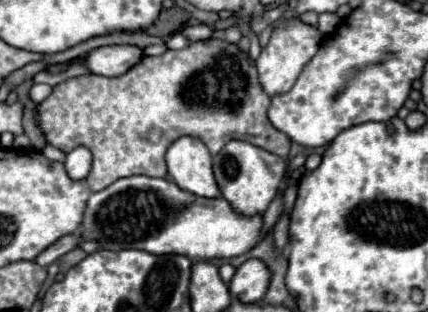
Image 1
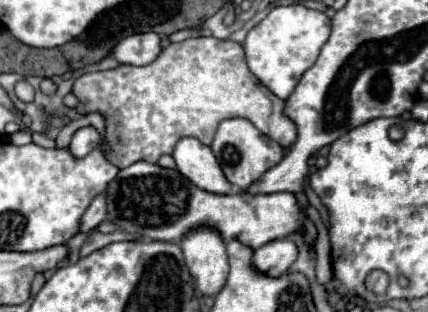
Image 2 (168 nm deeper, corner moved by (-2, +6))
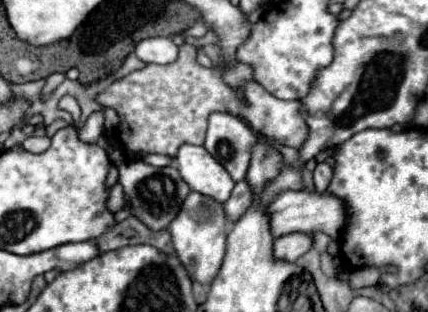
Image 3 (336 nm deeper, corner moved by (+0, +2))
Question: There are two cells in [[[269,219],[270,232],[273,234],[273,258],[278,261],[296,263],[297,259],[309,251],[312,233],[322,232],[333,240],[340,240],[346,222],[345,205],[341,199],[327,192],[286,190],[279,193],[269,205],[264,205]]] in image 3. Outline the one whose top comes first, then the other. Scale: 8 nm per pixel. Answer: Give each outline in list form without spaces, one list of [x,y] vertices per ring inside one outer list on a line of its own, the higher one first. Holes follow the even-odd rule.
[[[309,190],[282,191],[273,201],[270,201],[269,205],[266,204],[263,208],[269,219],[270,232],[273,234],[273,238],[284,237],[284,235],[296,232],[305,234],[322,232],[330,235],[333,240],[339,241],[346,222],[343,201],[327,192],[320,194]]]
[[[289,233],[284,237],[274,238],[273,258],[278,261],[296,263],[297,259],[309,251],[312,234]]]

